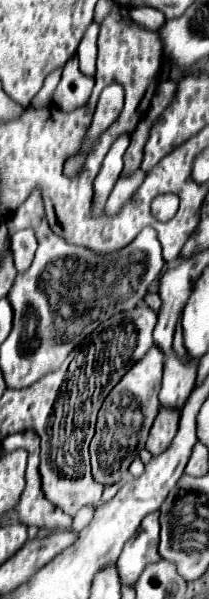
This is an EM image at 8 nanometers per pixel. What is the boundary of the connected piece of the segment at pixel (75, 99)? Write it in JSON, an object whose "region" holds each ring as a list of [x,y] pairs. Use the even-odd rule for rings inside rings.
{"region":[[[74,56],[67,62],[67,66],[63,66],[61,82],[53,94],[55,106],[63,112],[71,112],[79,106],[85,106],[95,84],[93,77],[83,76],[79,72],[77,64],[79,65],[78,58]]]}

